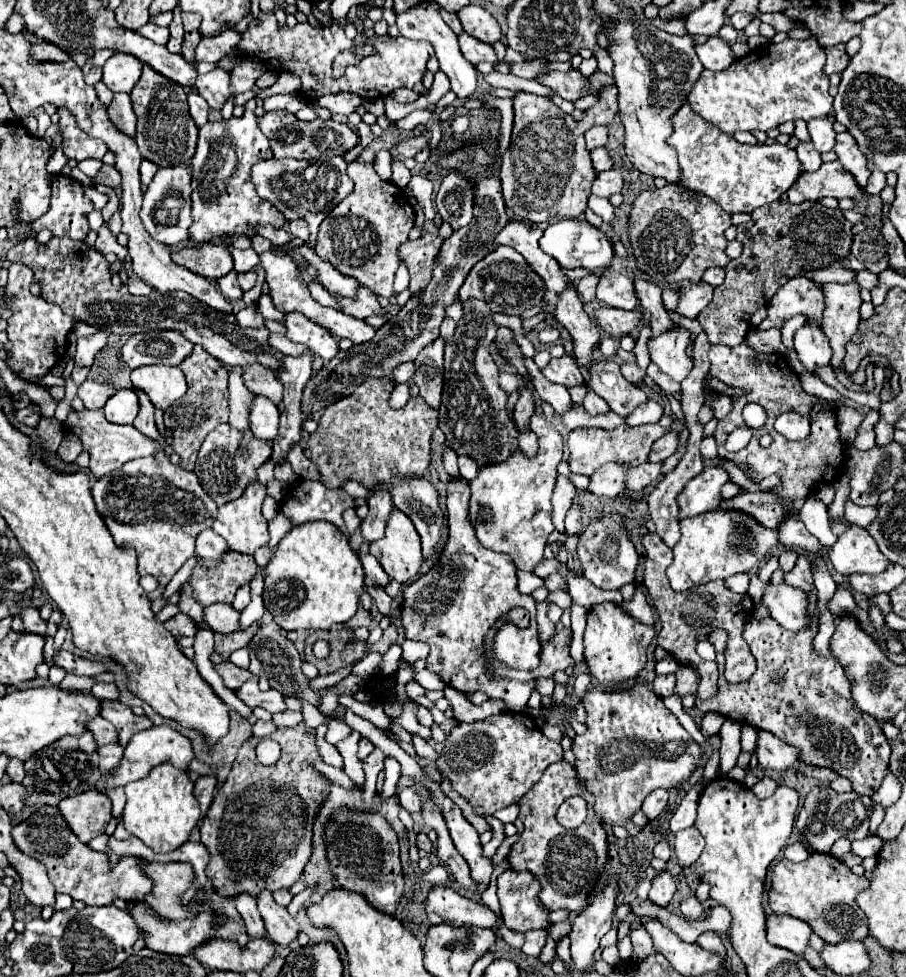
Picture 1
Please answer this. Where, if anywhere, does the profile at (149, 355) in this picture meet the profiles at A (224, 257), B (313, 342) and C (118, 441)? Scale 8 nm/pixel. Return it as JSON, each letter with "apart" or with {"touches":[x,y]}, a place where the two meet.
{"A":"apart","B":"apart","C":"apart"}

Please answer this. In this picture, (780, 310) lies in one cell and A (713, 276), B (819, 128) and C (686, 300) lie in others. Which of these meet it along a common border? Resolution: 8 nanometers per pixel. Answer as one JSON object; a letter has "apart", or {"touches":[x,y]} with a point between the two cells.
{"A":"apart","B":"apart","C":"apart"}

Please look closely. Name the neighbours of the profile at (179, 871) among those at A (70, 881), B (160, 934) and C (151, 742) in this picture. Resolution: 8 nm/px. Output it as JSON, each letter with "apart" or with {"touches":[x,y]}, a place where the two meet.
{"A":{"touches":[147,877]},"B":{"touches":[178,918]},"C":"apart"}

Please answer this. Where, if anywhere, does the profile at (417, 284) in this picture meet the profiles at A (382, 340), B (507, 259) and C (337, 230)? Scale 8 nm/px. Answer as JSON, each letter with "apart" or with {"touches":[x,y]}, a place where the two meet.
{"A":{"touches":[427,284]},"B":"apart","C":{"touches":[397,250]}}

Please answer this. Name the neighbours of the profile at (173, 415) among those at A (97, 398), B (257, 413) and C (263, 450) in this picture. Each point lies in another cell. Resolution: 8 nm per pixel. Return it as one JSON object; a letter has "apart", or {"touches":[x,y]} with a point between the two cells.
{"A":"apart","B":"apart","C":{"touches":[203,440]}}

